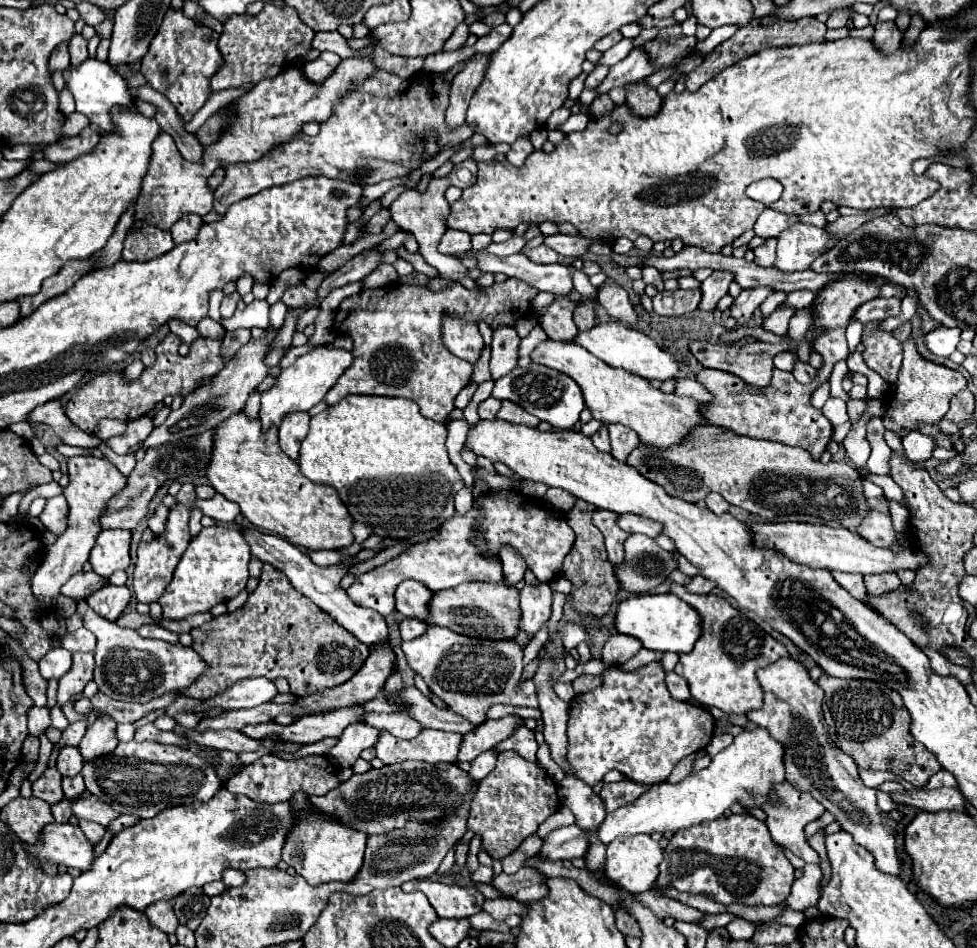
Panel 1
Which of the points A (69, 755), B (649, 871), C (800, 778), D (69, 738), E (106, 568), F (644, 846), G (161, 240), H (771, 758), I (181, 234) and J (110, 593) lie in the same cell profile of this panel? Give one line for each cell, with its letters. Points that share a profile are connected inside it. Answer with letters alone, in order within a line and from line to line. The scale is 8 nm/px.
A
B F
C
D
E
G
H
I
J

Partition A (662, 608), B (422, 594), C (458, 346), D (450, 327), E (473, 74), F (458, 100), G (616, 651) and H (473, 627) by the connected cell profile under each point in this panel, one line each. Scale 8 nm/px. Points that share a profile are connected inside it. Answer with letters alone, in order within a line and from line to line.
A
B
C D
E F
G
H

